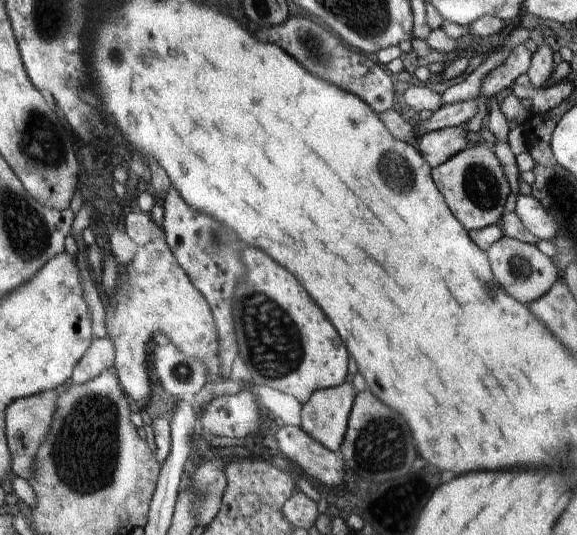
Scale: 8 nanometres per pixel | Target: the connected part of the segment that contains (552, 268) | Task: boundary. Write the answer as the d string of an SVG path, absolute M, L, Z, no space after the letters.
M509 236L499 238L486 251L495 281L512 298L524 303L526 306L537 298L543 297L551 286L561 277L561 271L556 263L543 254L536 245L531 245Z

